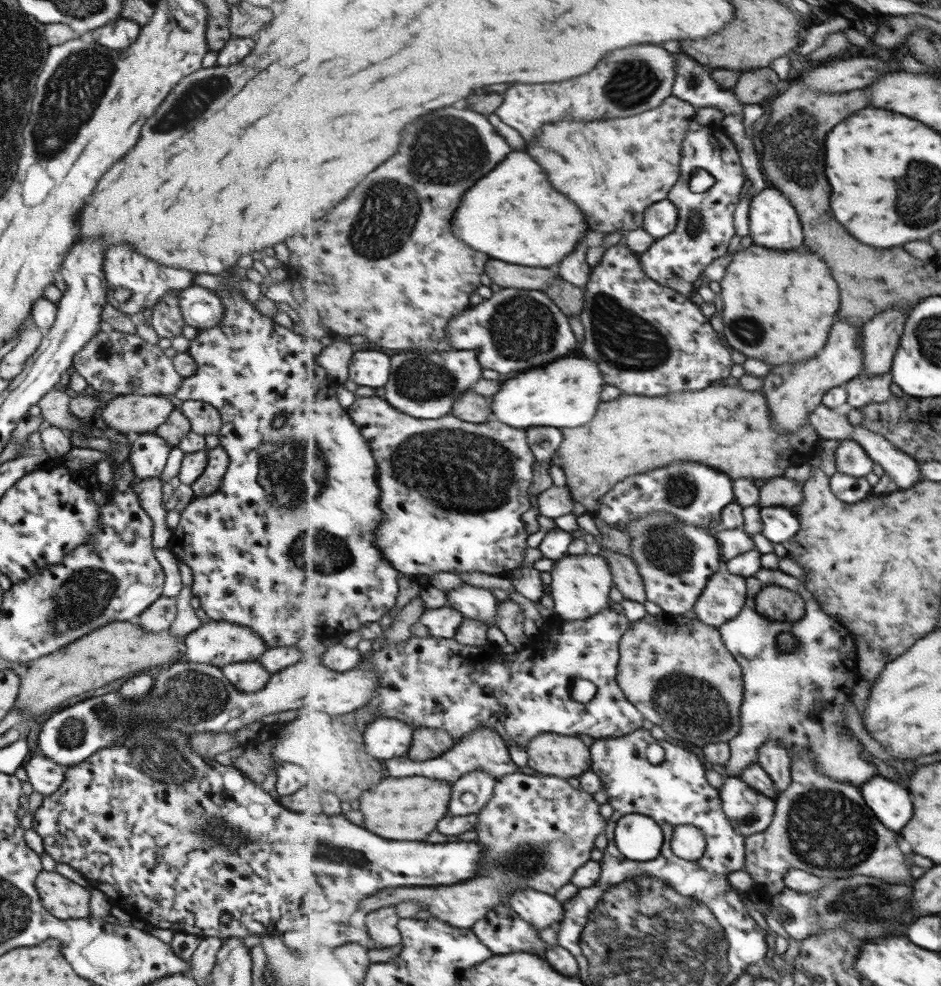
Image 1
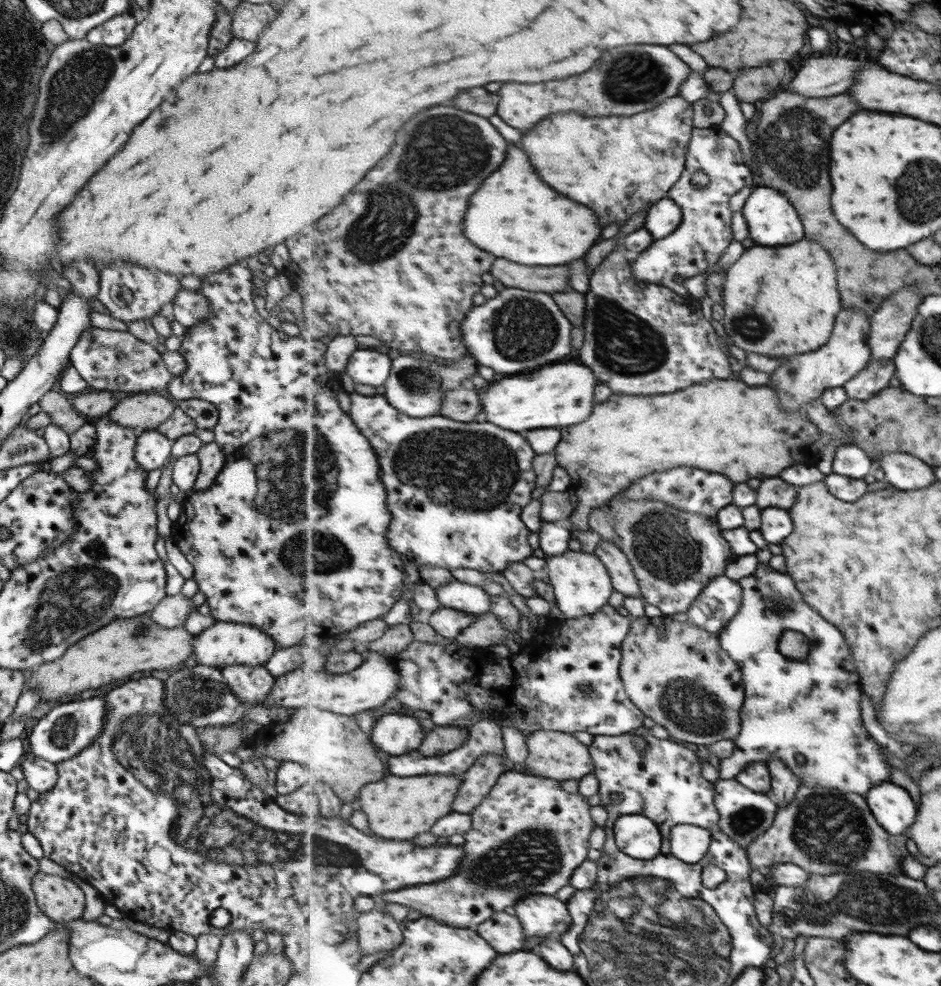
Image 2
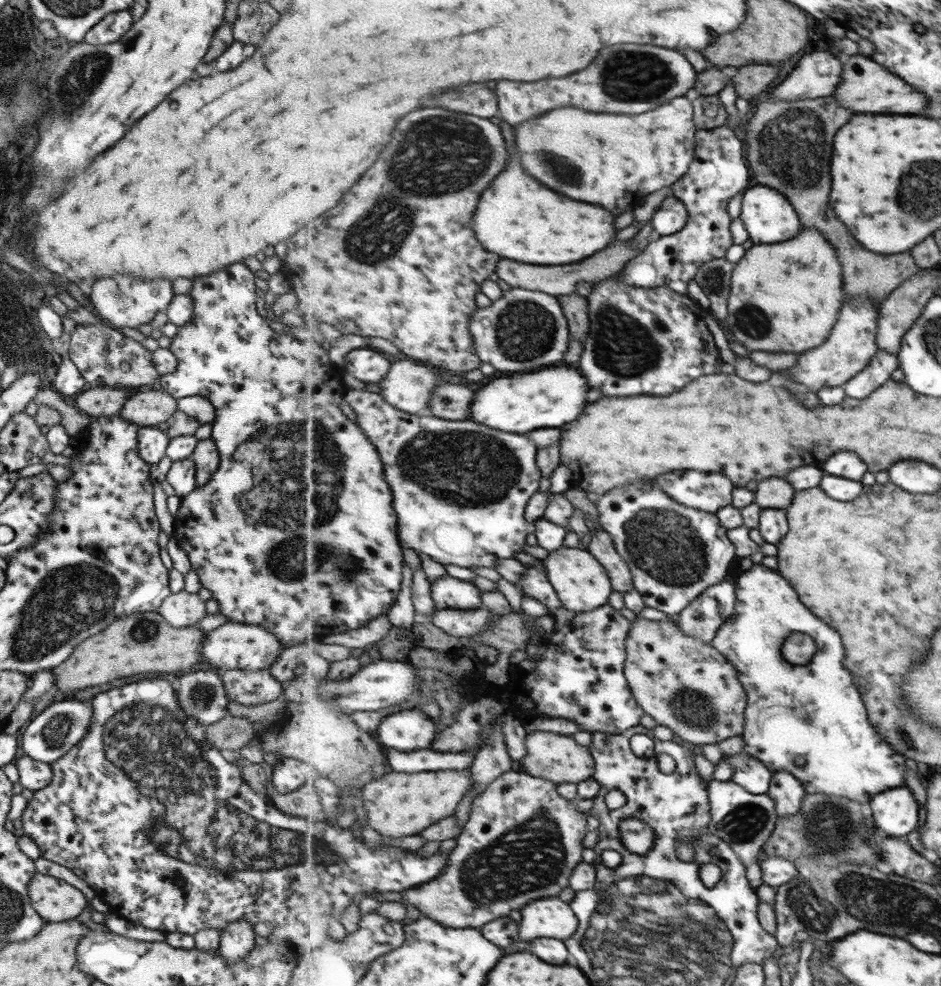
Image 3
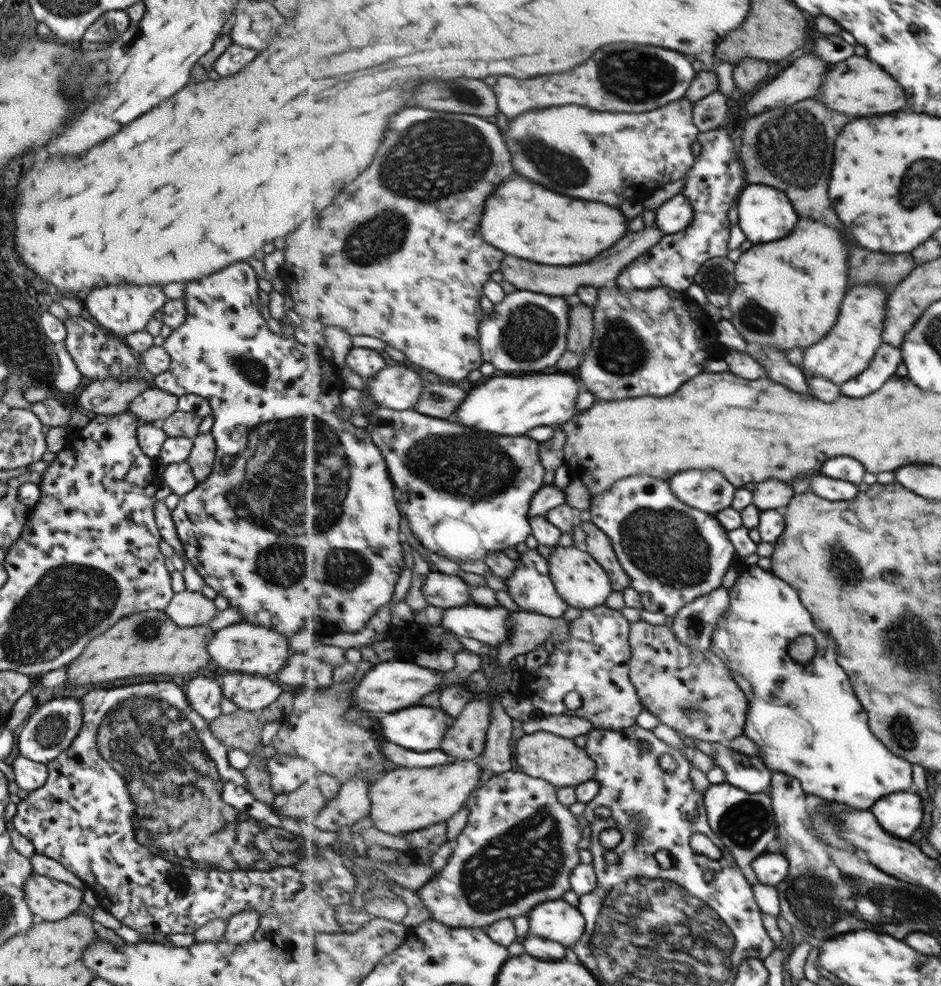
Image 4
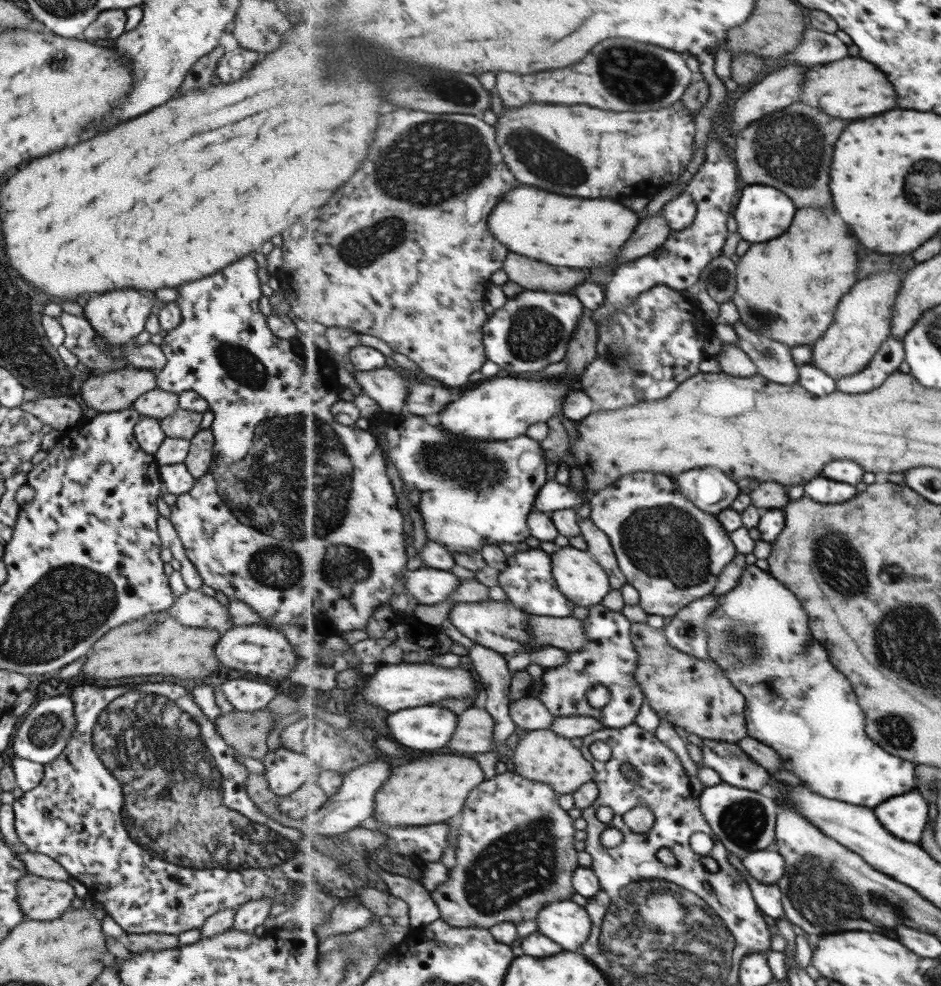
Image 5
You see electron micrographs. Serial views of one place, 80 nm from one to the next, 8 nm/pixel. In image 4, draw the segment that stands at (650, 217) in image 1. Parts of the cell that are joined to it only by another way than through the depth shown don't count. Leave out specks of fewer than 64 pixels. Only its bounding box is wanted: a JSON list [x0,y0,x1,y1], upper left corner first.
[656,193,695,234]

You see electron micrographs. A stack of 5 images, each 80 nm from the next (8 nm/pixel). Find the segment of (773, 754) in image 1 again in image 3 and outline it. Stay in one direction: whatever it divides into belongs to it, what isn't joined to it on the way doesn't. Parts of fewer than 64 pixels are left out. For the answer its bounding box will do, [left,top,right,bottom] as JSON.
[768,770,806,818]

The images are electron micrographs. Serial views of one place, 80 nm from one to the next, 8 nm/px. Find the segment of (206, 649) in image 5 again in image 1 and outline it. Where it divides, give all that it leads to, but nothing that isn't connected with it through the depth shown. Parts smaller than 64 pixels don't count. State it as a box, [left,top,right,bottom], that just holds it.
[14,621,181,715]

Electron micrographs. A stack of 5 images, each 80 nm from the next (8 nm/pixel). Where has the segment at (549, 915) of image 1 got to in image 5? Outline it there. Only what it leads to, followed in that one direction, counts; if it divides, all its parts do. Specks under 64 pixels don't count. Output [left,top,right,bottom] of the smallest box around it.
[536,900,593,950]

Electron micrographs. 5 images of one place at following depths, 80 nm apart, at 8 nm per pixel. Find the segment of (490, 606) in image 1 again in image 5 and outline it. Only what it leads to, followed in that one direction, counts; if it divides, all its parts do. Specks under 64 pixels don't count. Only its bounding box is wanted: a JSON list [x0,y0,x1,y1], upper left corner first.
[404,568,461,606]

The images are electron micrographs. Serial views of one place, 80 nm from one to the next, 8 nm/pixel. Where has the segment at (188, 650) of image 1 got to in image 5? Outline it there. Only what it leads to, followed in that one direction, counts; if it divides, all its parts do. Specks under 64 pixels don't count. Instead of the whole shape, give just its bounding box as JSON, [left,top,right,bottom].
[213,625,300,686]

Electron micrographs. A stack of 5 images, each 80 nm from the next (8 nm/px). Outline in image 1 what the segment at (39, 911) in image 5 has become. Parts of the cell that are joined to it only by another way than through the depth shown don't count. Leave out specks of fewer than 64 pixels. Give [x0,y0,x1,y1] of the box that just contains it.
[34,871,89,920]

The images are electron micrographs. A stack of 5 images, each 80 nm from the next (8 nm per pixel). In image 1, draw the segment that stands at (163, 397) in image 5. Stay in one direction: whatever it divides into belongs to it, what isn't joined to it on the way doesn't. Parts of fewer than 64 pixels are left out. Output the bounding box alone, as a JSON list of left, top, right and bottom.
[97,395,171,435]

